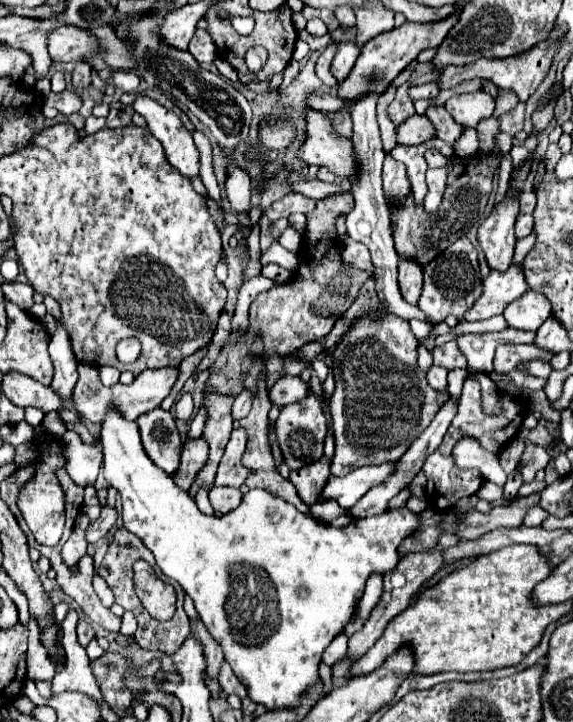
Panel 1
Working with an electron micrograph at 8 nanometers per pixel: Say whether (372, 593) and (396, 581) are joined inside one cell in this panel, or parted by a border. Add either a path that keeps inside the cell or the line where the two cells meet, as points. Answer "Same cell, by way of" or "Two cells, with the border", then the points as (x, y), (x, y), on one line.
Two cells, with the border (350, 638), (356, 631), (362, 629), (362, 625), (370, 617), (372, 609), (380, 601), (383, 593), (383, 576)

